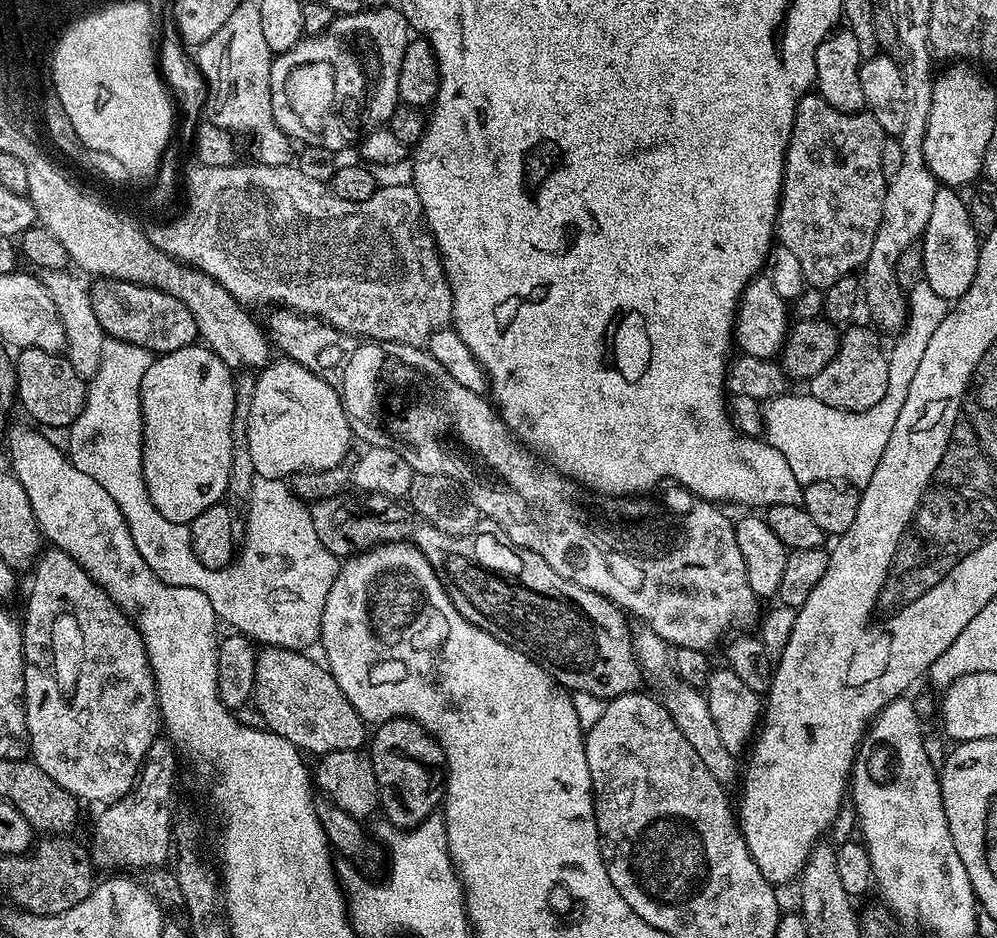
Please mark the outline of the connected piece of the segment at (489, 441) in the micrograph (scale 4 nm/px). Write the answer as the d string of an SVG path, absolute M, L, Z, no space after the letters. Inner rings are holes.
M272 310L269 312L272 313L268 316L266 328L270 333L271 343L275 347L277 344L284 351L281 353L287 359L298 362L302 366L306 366L314 374L318 374L340 395L348 424L352 427L353 437L357 441L365 440L363 443L368 446L394 449L410 465L413 473L434 474L460 485L464 495L468 497L469 502L475 506L485 521L497 524L504 531L508 541L516 545L517 548L525 548L534 554L538 554L538 558L542 558L542 562L546 562L546 566L550 566L550 570L562 574L562 578L566 578L586 590L595 592L597 596L603 596L605 599L611 600L631 617L635 618L637 616L643 627L654 630L654 634L658 634L669 646L675 646L676 648L689 648L690 650L707 653L708 648L715 646L716 639L723 632L732 634L737 630L752 630L757 627L762 616L761 601L754 594L754 590L748 581L748 571L744 569L742 550L738 550L738 538L736 537L736 525L733 517L724 516L723 510L720 509L723 507L717 506L711 500L701 500L699 496L693 496L687 488L679 486L673 487L673 492L665 494L664 504L655 504L654 501L648 500L652 498L644 494L605 496L602 492L593 492L591 488L585 488L583 484L576 483L572 477L556 471L555 468L550 466L547 459L541 458L531 447L521 444L508 431L508 427L504 425L503 420L500 418L499 411L481 393L466 390L466 386L454 382L454 378L450 378L450 374L446 374L446 370L442 370L442 366L438 366L438 362L434 362L432 355L423 347L414 344L385 344L379 340L365 340L362 336L352 336L348 332L338 330L334 326L330 326L325 320L315 316L303 316L301 312L287 310Z

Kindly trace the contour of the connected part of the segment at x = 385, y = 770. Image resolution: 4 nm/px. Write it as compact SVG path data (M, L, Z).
M404 716L375 725L373 732L370 755L380 791L379 811L384 811L393 829L417 828L441 807L444 798L446 765L442 746L422 725Z

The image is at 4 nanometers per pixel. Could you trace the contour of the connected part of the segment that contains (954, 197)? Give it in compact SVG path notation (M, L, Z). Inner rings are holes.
M947 186L937 187L934 194L934 210L930 210L930 222L926 222L926 230L922 237L924 261L926 262L925 281L930 290L955 302L970 290L970 282L974 282L974 274L978 274L978 258L980 257L981 237L976 235L970 222L968 200L960 197L957 189Z

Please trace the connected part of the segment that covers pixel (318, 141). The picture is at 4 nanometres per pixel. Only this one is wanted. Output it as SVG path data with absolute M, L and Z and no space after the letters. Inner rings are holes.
M399 7L368 8L337 15L325 32L316 36L305 35L293 48L273 59L270 106L274 122L293 142L343 153L343 148L352 143L355 145L368 133L387 125L392 117L393 110L400 103L398 70L402 70L402 54L406 54L409 39L408 19L400 13Z

